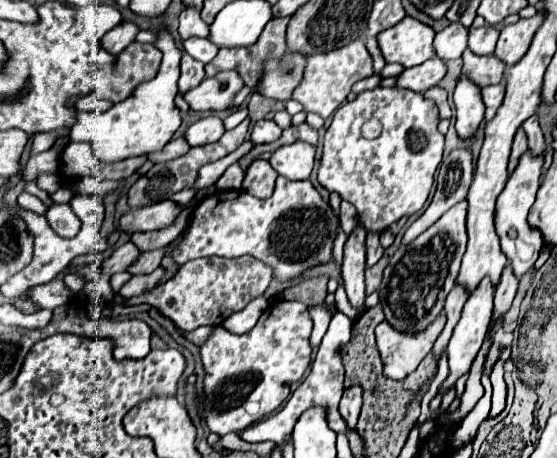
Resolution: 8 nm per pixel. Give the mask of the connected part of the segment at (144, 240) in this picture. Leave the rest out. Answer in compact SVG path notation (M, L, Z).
M196 205L190 209L184 209L182 213L180 213L180 217L176 219L178 223L174 223L174 225L170 225L170 229L166 227L166 229L160 229L160 231L148 231L148 233L134 233L132 235L132 241L134 243L138 243L138 247L142 249L142 251L152 251L152 249L160 249L160 247L166 247L172 239L176 239L178 235L180 235L180 231L184 229L184 225L190 221L190 217L192 217L192 212L194 211Z

